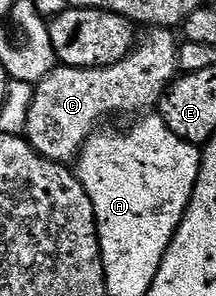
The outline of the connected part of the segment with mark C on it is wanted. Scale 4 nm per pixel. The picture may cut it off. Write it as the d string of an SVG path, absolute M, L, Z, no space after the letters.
M156 27L145 32L147 35L137 40L134 45L133 51L130 52L129 55L125 55L121 61L121 63L113 63L112 65L108 65L107 67L64 67L61 65L55 66L54 70L48 73L48 77L44 77L41 81L35 86L34 89L34 100L32 101L32 105L30 106L30 112L28 113L28 121L26 122L26 129L24 132L25 138L32 144L34 148L36 148L45 159L50 159L54 163L61 163L63 165L69 164L71 161L77 160L82 146L85 145L87 139L90 138L91 135L95 134L98 122L101 121L102 115L106 115L109 111L126 111L129 107L146 107L142 109L150 109L150 107L159 102L162 96L165 95L167 87L170 86L171 83L174 82L176 78L176 72L179 70L178 68L178 48L180 46L179 40L174 40L175 32L173 30L164 28L164 27Z

